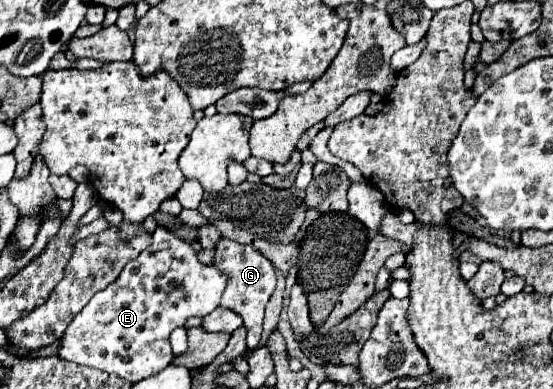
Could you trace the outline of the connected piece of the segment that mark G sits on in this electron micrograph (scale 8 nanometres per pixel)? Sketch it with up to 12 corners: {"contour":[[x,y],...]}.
{"contour":[[223,238],[215,266],[229,282],[221,306],[247,326],[247,348],[263,332],[275,268],[253,246]]}

